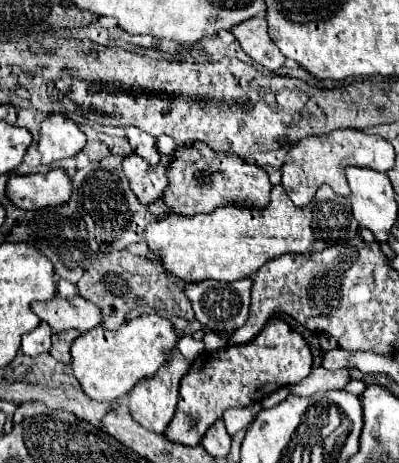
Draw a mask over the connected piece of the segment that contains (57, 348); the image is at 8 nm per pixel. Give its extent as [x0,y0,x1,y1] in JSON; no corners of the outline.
[50,331,78,363]

